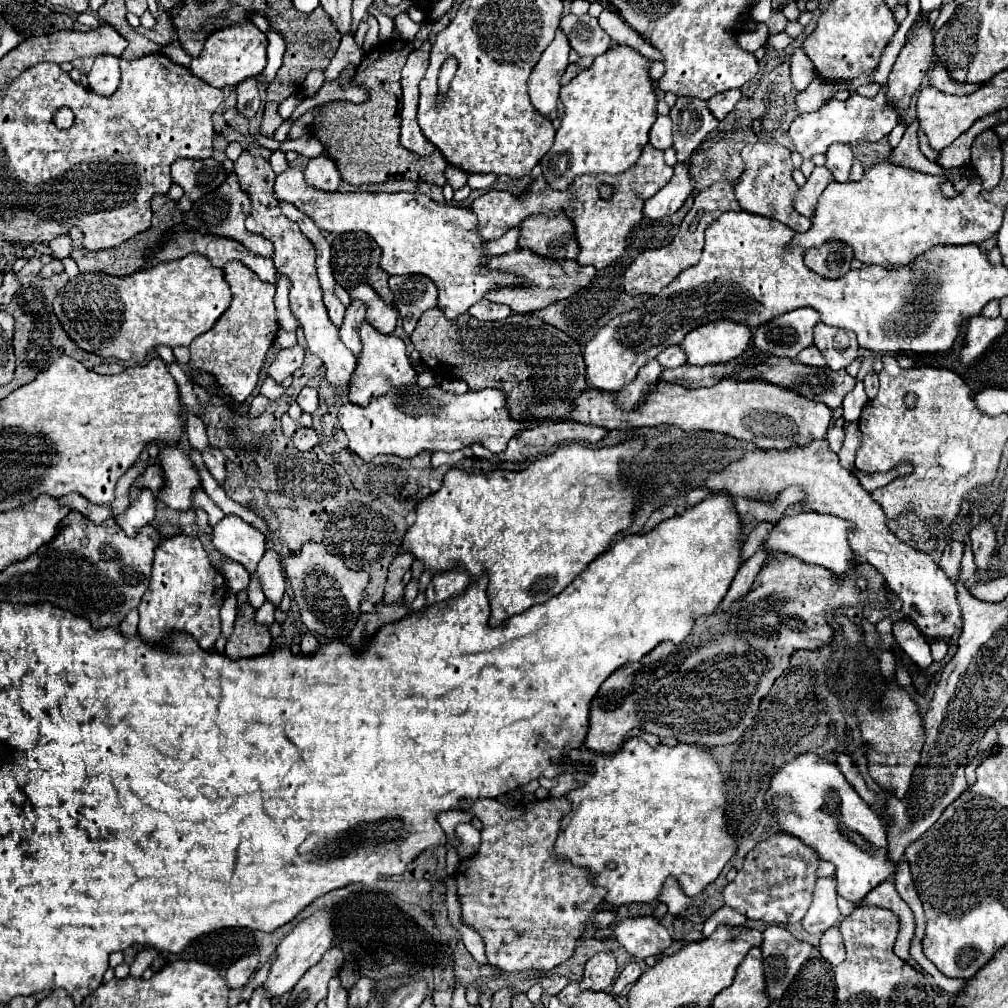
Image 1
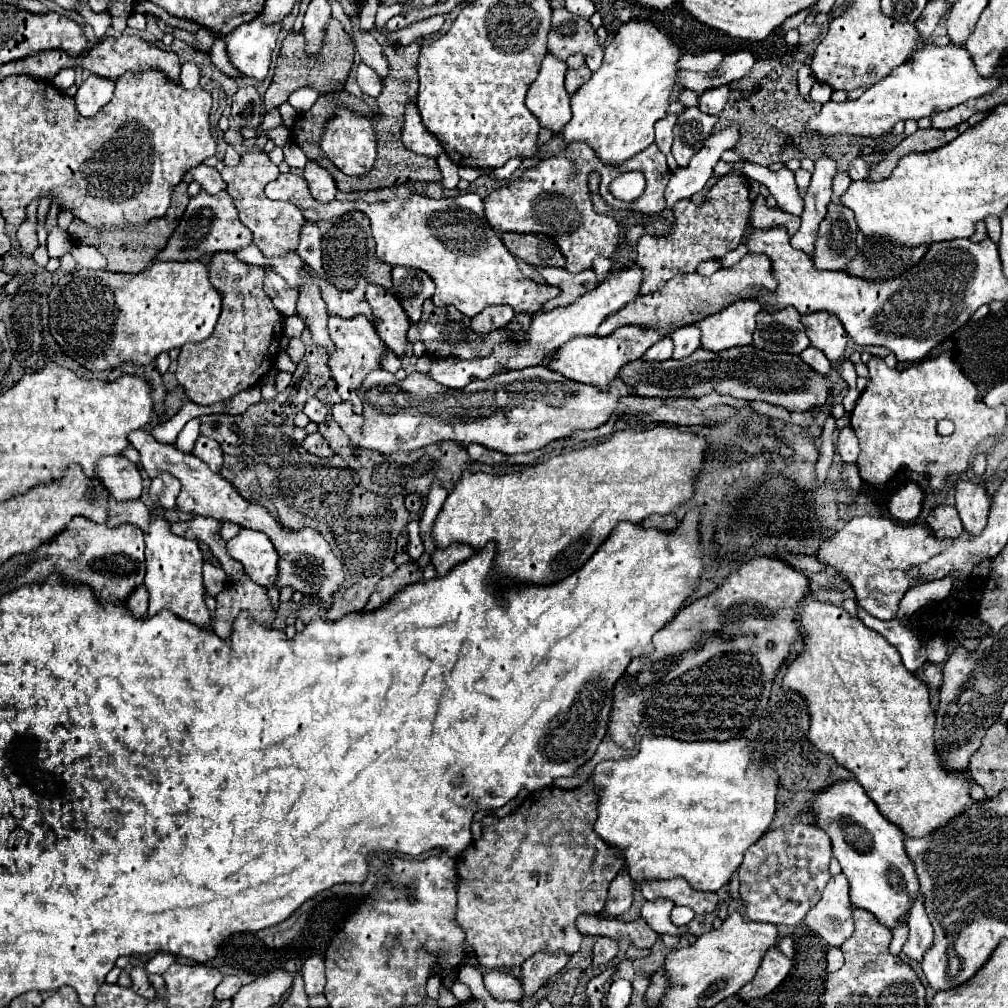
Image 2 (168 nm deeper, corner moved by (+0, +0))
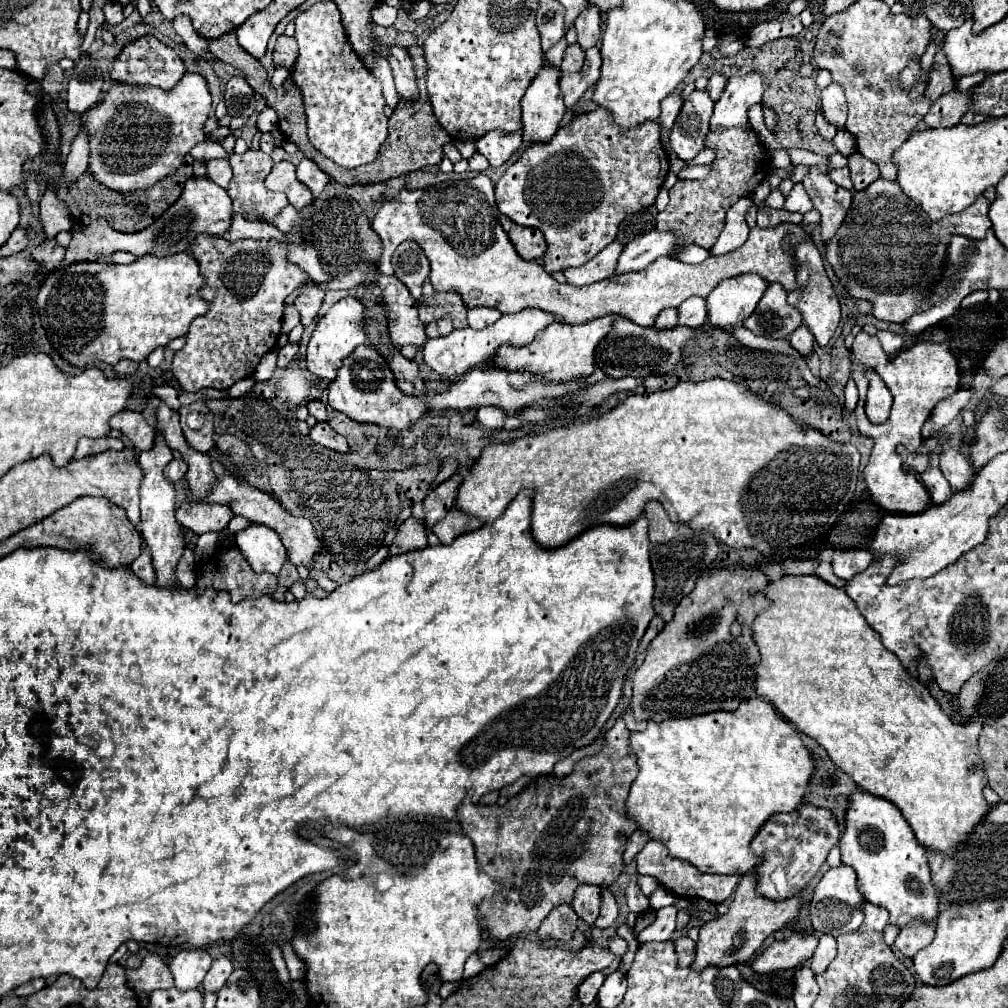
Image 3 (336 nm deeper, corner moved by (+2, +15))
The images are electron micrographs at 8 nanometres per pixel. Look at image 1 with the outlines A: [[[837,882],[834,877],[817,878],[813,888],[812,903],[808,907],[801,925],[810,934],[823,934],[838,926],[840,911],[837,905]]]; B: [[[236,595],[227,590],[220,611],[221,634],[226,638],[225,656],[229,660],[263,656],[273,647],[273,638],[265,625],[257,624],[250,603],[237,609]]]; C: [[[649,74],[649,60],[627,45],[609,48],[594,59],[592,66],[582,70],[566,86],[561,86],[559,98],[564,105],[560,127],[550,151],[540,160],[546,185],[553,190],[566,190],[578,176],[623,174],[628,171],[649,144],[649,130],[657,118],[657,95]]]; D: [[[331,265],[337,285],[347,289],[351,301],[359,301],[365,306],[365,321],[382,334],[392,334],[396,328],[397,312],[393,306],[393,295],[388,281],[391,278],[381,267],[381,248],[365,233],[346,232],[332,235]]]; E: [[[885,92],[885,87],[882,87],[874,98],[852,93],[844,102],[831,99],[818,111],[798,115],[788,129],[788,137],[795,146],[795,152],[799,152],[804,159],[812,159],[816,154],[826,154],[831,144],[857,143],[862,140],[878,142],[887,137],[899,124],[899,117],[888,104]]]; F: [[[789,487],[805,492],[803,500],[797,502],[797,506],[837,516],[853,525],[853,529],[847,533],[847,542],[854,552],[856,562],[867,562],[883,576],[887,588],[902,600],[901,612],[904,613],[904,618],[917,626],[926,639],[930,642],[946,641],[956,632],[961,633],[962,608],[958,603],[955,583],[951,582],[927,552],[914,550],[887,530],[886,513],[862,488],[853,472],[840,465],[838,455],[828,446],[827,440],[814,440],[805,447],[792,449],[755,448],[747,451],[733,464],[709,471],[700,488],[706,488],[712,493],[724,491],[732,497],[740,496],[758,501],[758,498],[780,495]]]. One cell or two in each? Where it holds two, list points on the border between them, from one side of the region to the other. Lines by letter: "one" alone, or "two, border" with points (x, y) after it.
A: one
B: two, border (238, 609), (232, 633), (228, 639)
C: one
D: two, border (347, 289), (356, 283), (365, 282), (388, 304), (392, 305)
E: one
F: one

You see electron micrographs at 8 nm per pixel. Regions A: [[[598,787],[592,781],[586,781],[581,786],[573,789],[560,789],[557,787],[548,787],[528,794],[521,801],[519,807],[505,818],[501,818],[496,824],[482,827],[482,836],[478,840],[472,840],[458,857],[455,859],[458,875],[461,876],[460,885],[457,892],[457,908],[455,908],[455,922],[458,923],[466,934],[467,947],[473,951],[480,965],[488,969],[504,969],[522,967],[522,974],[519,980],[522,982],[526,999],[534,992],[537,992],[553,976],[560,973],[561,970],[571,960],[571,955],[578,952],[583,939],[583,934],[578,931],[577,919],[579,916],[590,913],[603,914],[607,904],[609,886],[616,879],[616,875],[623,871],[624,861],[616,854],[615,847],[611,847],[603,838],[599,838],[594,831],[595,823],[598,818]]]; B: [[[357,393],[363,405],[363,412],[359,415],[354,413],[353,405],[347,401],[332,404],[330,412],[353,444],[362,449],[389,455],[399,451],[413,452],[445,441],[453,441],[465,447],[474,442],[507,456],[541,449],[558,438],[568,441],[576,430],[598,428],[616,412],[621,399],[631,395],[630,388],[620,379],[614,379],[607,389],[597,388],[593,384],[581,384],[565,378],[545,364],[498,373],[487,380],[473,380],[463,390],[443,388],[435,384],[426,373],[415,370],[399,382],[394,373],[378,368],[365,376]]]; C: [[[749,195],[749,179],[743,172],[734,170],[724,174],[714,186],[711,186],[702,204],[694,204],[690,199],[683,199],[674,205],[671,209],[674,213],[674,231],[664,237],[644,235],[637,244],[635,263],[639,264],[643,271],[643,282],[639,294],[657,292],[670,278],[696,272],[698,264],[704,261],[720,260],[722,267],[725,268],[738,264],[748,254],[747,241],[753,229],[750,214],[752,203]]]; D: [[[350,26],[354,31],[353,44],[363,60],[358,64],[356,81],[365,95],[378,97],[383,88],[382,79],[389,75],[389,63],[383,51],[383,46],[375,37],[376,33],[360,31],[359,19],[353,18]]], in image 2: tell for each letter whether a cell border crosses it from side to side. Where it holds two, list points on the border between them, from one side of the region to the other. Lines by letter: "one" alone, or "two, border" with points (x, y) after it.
A: two, border (570, 955), (564, 951), (540, 950), (533, 953), (521, 965)
B: one
C: two, border (750, 214), (738, 244), (719, 259)
D: two, border (362, 61), (373, 69), (383, 78)

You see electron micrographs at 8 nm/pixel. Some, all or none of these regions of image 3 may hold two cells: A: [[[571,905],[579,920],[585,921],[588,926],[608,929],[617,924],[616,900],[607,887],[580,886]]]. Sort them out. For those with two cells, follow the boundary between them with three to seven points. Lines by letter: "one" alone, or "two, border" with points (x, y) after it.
A: two, border (601, 888), (599, 913), (593, 922), (594, 925)

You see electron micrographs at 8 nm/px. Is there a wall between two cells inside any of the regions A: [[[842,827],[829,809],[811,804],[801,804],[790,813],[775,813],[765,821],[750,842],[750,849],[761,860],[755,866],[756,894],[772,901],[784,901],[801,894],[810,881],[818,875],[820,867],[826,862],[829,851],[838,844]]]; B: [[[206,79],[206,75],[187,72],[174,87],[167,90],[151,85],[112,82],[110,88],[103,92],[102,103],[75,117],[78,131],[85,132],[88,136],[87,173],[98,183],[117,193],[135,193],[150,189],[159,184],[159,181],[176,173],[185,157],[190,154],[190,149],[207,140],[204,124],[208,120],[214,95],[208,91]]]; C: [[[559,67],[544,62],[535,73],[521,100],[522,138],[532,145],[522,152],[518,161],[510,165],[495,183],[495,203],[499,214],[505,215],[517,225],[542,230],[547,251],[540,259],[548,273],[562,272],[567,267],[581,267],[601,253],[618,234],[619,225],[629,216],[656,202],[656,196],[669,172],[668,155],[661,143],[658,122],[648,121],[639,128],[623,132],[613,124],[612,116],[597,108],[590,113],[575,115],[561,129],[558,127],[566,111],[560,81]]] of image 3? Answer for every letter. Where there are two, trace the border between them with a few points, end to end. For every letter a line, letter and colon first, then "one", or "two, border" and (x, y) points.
A: one
B: one
C: two, border (558, 127), (547, 140), (531, 142)

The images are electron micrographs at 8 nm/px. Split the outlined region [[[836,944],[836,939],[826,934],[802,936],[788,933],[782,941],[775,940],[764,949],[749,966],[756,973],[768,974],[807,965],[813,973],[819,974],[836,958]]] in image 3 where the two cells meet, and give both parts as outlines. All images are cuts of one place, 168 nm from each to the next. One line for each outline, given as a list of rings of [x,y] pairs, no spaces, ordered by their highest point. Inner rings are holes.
[[[788,933],[785,939],[775,940],[772,945],[764,949],[754,961],[749,963],[753,971],[768,974],[778,970],[800,968],[814,955],[818,946],[819,935],[802,936]]]
[[[826,934],[819,935],[818,946],[814,950],[814,955],[806,962],[812,972],[819,974],[826,970],[826,967],[836,958],[836,939]]]

